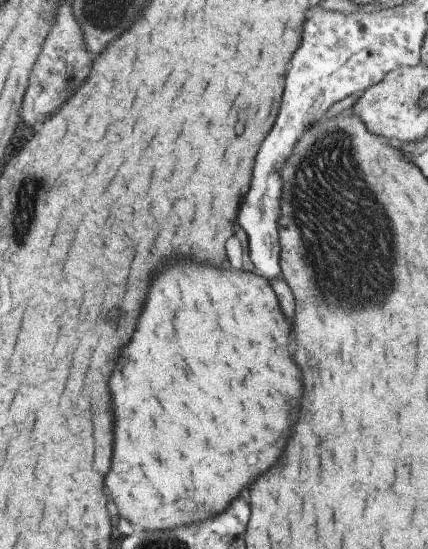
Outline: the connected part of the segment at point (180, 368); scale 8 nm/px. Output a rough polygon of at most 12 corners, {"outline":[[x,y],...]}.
{"outline":[[167,265],[111,379],[105,487],[211,519],[303,383],[261,276]]}

